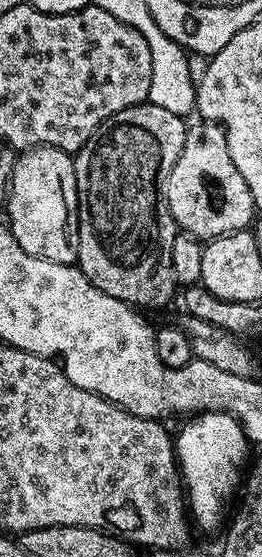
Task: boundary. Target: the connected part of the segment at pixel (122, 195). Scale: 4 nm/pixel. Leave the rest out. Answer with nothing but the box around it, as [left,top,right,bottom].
[74,104,186,308]

